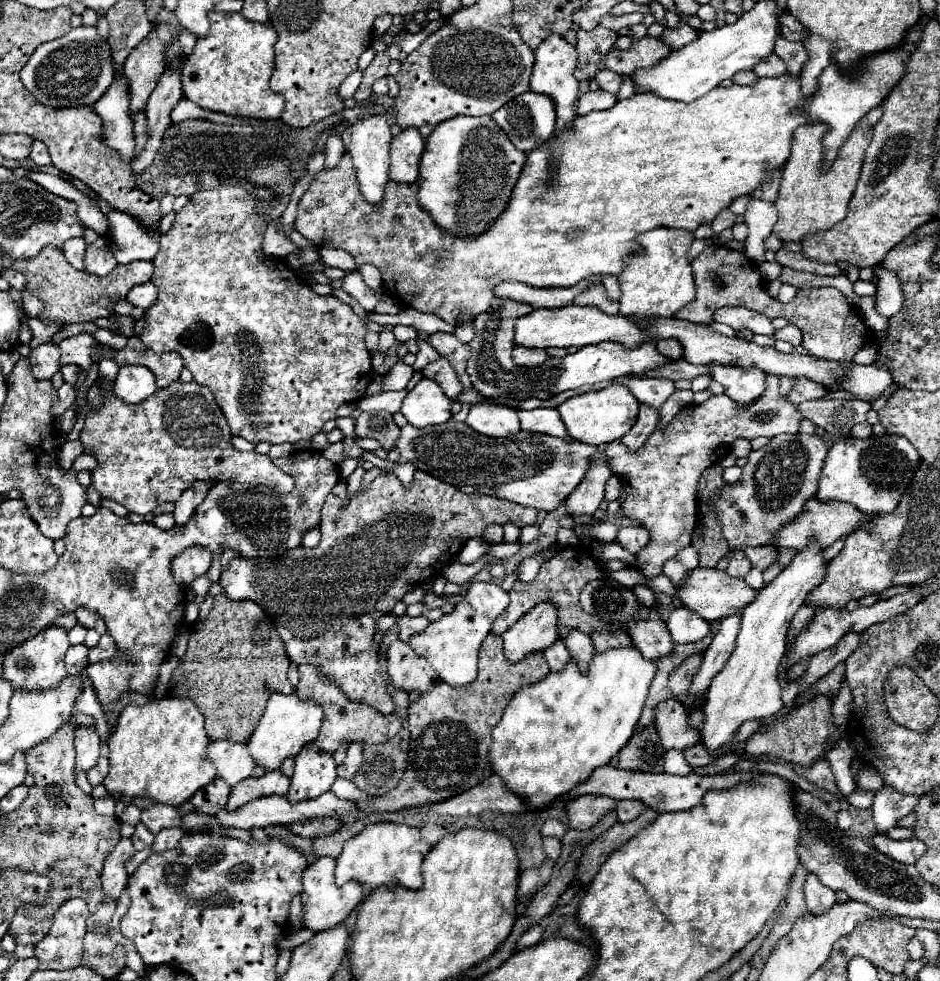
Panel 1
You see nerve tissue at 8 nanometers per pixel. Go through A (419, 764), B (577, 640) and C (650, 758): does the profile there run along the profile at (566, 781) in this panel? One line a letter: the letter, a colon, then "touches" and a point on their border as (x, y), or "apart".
A: touches (503, 714)
B: touches (579, 667)
C: touches (622, 747)

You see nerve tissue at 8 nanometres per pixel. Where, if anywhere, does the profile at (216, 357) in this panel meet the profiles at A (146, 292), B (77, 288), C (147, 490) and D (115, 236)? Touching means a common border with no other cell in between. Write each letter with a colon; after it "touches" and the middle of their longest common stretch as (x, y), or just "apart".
A: touches (157, 294)
B: touches (152, 271)
C: touches (217, 403)
D: touches (159, 248)

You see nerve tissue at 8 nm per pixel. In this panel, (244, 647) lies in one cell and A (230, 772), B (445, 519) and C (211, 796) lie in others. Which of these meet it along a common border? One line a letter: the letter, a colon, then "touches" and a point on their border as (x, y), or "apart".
A: touches (231, 739)
B: touches (269, 617)
C: apart

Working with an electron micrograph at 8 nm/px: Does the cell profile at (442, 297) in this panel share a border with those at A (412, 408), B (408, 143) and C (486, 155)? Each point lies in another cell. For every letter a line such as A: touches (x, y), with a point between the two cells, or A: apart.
A: apart
B: touches (402, 182)
C: touches (485, 228)

